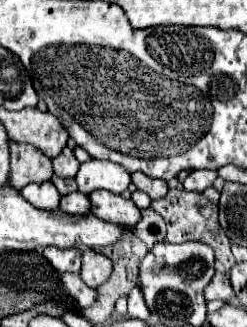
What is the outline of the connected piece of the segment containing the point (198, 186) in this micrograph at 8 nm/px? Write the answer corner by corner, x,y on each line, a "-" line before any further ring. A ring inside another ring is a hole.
193,170
193,172
185,178
183,186
185,186
185,190
189,190
189,192
203,192
205,188
213,186
215,178
217,178
217,172
211,172
211,170

